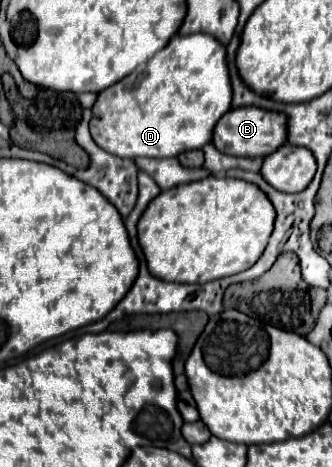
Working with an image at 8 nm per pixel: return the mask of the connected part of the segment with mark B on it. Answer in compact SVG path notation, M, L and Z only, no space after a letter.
M238 107L230 109L220 117L212 131L212 145L226 155L236 157L266 157L286 143L286 117L282 113L266 111L260 107Z

